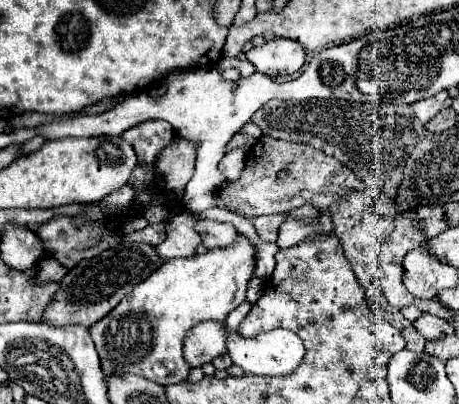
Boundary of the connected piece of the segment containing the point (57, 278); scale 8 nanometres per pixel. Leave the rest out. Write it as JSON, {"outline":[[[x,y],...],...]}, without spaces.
{"outline":[[[48,257],[48,259],[42,259],[42,261],[38,263],[38,271],[36,271],[36,277],[34,277],[34,279],[36,279],[38,285],[50,283],[50,281],[60,283],[64,275],[66,275],[66,269],[62,269],[60,263],[56,263],[56,261],[52,261],[52,259]]]}

